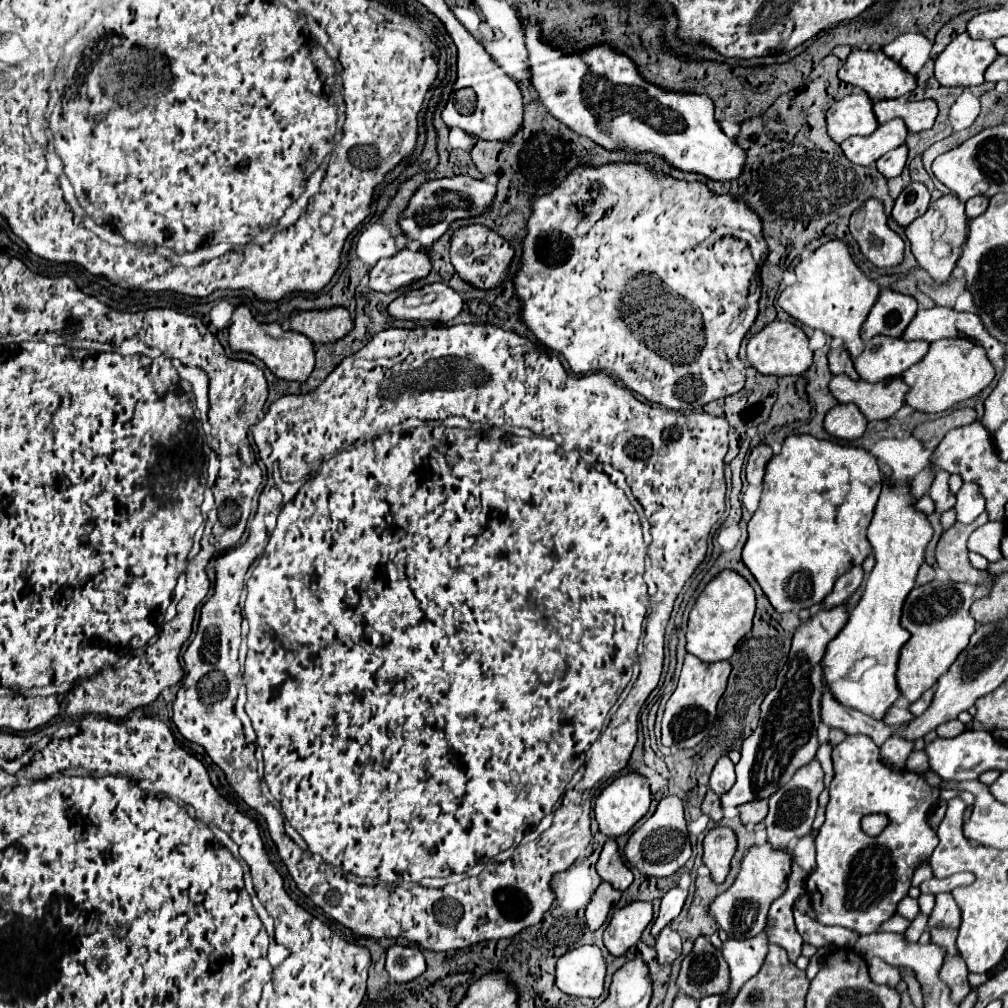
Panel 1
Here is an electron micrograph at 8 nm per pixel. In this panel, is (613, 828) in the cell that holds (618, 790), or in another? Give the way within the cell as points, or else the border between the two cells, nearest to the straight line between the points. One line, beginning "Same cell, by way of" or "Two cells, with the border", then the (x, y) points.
Same cell, by way of (606, 809)

